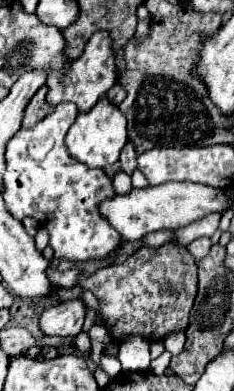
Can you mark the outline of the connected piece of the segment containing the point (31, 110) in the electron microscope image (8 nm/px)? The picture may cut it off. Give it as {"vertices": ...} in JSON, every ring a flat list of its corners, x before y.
{"vertices":[[43,85,31,99,31,103,25,107,23,113,23,127,33,127,35,123,39,123,43,117,47,117,53,109,47,105,45,101,45,93,47,93,47,85]]}

